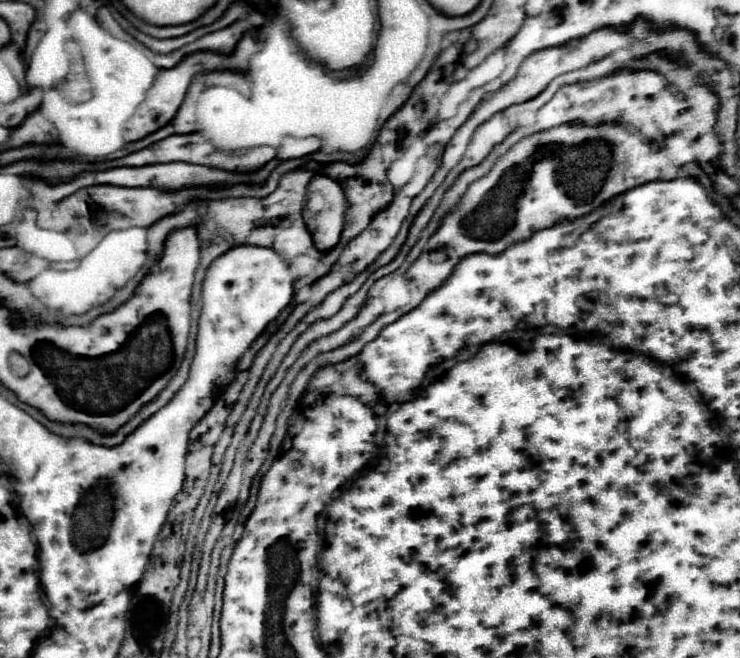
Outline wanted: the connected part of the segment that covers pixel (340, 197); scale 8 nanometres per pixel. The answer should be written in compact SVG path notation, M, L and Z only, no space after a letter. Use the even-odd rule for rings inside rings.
M316 175L306 191L304 223L312 235L314 247L320 253L328 253L336 247L342 235L346 211L346 197L338 181ZM314 201L314 209L308 205Z

